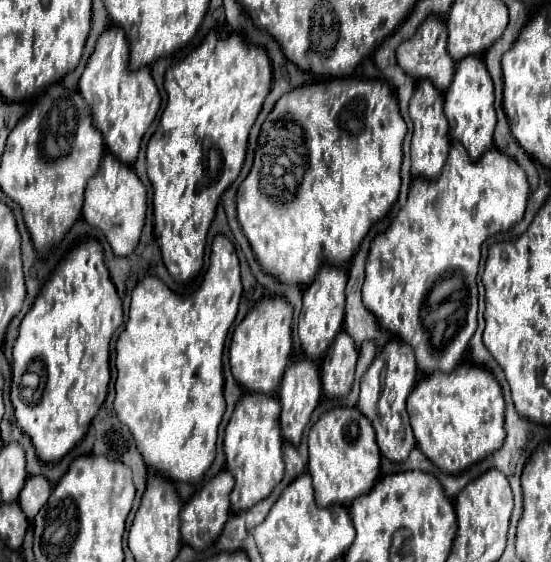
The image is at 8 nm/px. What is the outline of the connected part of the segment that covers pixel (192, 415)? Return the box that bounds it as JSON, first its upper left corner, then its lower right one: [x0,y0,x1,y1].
[114,234,242,484]

